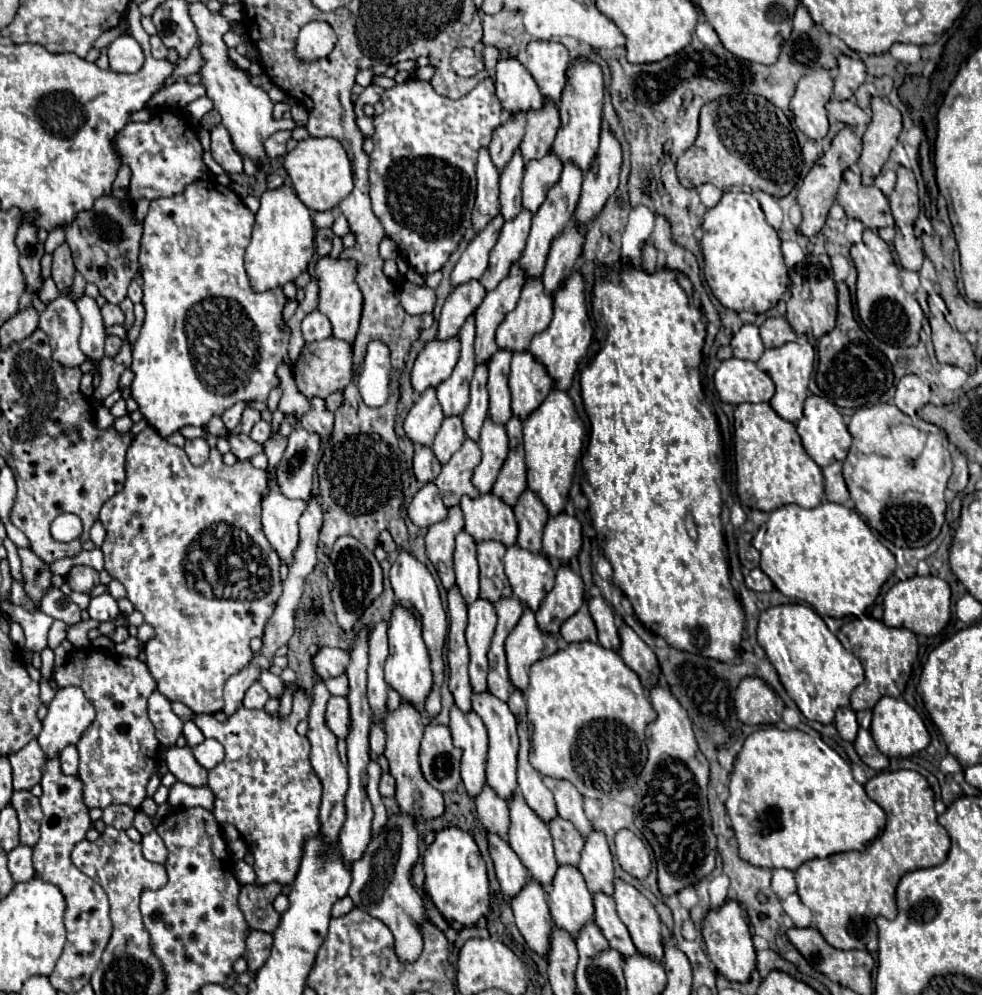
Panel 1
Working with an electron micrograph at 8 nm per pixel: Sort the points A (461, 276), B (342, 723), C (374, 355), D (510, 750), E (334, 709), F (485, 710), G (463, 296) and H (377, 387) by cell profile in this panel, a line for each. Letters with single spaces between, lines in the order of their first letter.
A
B E
C H
D F
G

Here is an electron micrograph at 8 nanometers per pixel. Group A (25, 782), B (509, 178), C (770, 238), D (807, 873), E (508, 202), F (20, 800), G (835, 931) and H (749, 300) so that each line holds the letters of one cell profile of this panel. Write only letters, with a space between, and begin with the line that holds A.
A
B E
C H
D G
F

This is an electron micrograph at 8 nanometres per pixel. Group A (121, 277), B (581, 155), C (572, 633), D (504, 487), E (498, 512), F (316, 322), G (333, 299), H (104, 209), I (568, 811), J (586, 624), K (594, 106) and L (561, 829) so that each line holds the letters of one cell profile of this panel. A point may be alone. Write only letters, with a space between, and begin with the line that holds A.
A H
B K
C J
D
E
F
G
I
L

